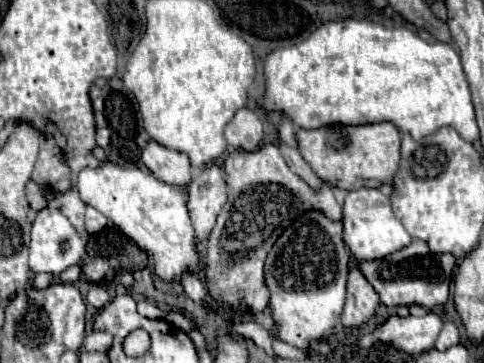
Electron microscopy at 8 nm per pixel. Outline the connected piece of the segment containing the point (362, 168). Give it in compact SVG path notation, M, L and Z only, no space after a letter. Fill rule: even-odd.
M373 123L373 125L329 125L319 129L299 129L297 149L309 167L325 183L339 189L359 189L361 185L379 187L393 181L393 173L399 165L401 135L393 123Z

